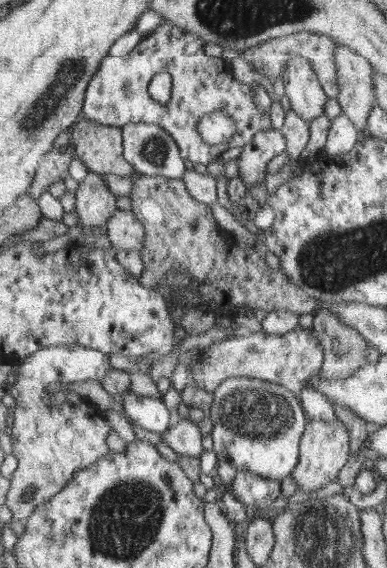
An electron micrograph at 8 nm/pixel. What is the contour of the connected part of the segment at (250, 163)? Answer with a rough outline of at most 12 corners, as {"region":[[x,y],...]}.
{"region":[[280,130],[260,131],[243,147],[238,175],[261,186],[267,163],[288,148]]}

